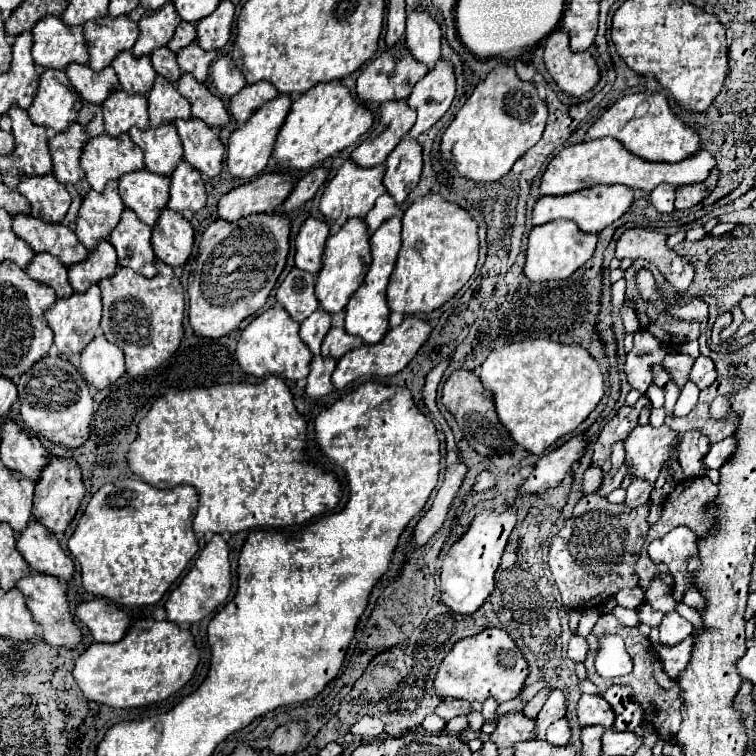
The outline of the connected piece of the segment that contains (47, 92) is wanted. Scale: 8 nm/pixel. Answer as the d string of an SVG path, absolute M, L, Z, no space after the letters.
M44 70L28 114L34 124L50 126L54 132L64 132L68 122L76 120L80 106L80 96L64 70Z

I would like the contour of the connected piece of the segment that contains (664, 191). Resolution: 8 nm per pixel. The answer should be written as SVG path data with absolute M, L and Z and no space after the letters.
M658 186L650 192L650 202L658 212L670 214L674 210L674 186Z

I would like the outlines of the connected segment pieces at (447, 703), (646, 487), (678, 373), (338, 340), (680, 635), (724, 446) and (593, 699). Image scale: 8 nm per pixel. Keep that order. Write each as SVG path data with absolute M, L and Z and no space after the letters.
M444 698L438 708L434 710L434 714L438 714L440 718L444 718L446 722L452 720L454 716L460 716L460 714L468 714L470 712L470 704L464 702L464 700L452 700L452 698Z
M632 480L632 484L626 488L626 498L624 498L624 504L628 508L636 508L636 506L642 506L648 496L652 492L652 484L644 482L644 480Z
M666 354L664 360L662 360L662 366L664 366L664 370L668 370L668 374L676 382L676 386L684 388L684 384L688 382L692 362L694 362L694 358L688 356L688 354L676 354L676 356Z
M332 328L322 342L322 356L324 358L330 356L334 360L340 360L346 352L350 352L358 346L362 346L362 340L358 336L346 334L344 328Z
M666 612L664 622L660 622L658 630L660 630L660 642L666 646L672 646L682 642L686 636L690 636L692 624L684 620L678 612Z
M724 438L716 444L712 444L708 454L704 456L704 466L718 470L730 458L730 454L734 452L734 442L736 442L734 438Z
M582 694L578 700L578 722L580 726L600 724L604 728L612 728L614 710L610 704L598 694Z

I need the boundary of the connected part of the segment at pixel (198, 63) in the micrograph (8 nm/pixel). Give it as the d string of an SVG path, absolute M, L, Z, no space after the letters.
M194 40L184 50L178 50L178 66L182 72L190 72L198 82L204 82L208 76L210 64L216 60L216 50L202 50Z

